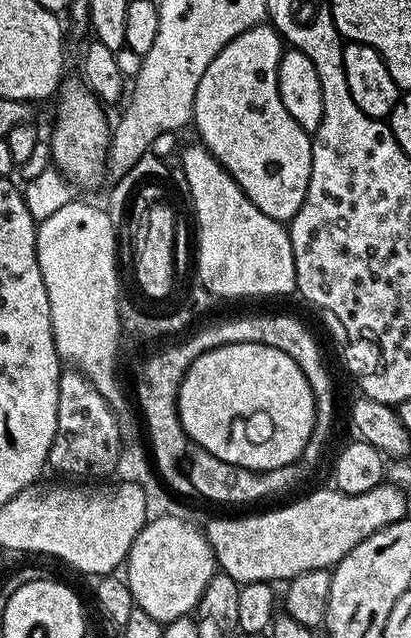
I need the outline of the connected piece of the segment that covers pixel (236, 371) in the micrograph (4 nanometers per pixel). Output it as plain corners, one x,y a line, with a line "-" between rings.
248,342
247,344
220,346
197,357
190,364
177,393
177,413
181,415
181,427
185,429
186,439
200,449
219,456
219,460
227,460
227,464
242,466
248,470
274,470
296,462
305,451
305,445
308,444
309,438
313,434
313,424
317,421
317,401
313,399
313,393
307,384
307,376
301,371
299,364
295,364
295,360
291,360
291,356
287,356
287,352
279,352
279,348
267,348
267,344

